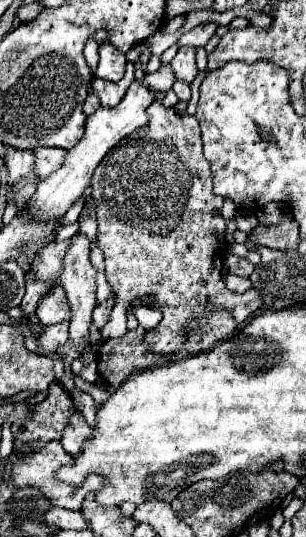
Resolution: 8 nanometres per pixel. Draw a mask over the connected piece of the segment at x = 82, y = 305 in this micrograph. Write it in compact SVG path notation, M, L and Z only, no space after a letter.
M78 230L70 238L70 248L68 248L66 256L64 256L64 270L62 270L62 276L60 276L60 286L66 290L70 312L72 312L72 318L70 318L70 342L72 342L74 348L80 350L80 358L86 352L86 348L90 348L88 336L90 336L90 324L92 324L92 310L96 308L96 282L94 282L96 270L90 264L88 250L90 250L90 240Z

